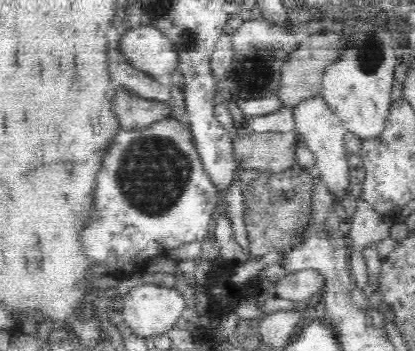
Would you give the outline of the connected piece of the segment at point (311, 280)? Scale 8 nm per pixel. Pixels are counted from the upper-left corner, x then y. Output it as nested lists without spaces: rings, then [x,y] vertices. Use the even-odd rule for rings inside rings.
[[[308,268],[284,275],[274,282],[273,295],[298,302],[318,297],[325,282],[325,276],[319,270]]]

